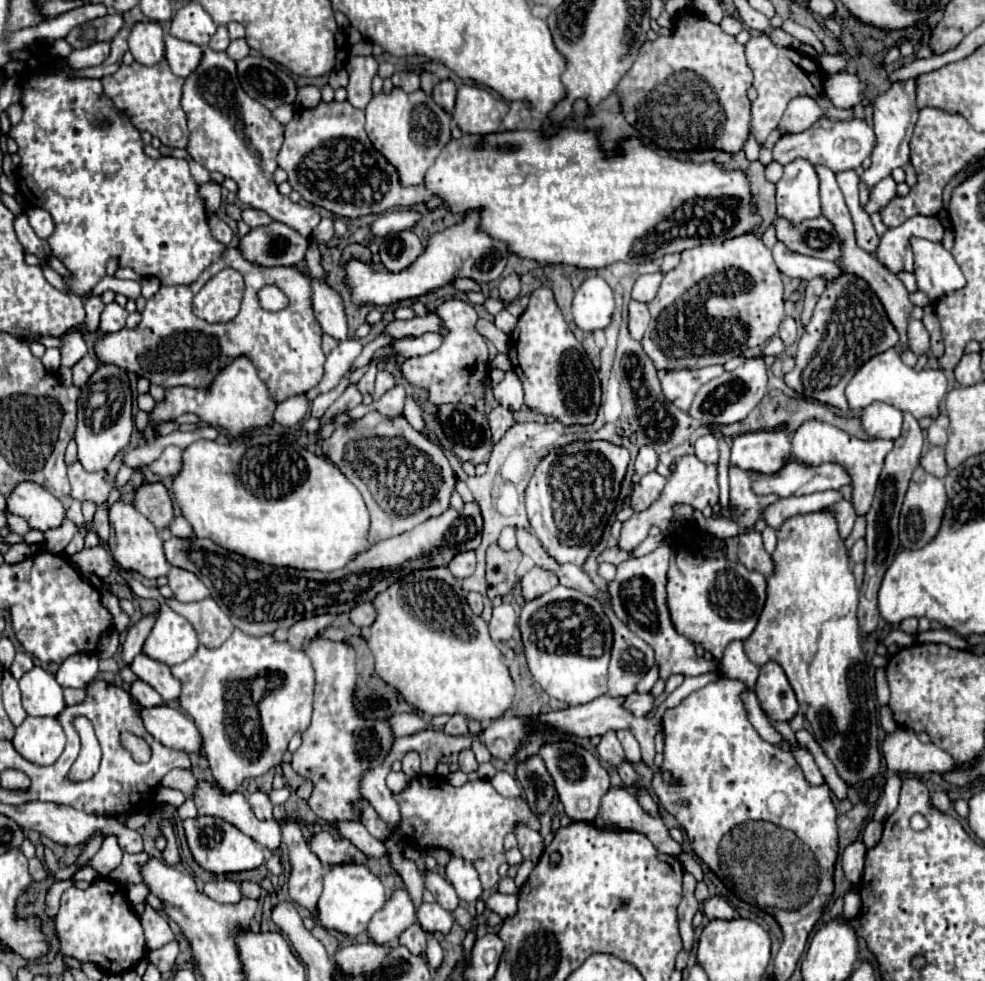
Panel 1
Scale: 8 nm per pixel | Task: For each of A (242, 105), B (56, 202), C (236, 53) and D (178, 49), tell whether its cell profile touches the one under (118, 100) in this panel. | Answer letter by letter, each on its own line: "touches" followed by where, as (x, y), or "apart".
A: touches (185, 113)
B: touches (118, 109)
C: apart
D: touches (171, 70)

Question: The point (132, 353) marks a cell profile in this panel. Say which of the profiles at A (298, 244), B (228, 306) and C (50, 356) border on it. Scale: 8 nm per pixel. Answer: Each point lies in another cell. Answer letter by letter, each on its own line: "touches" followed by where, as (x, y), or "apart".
A: touches (260, 264)
B: touches (206, 282)
C: apart

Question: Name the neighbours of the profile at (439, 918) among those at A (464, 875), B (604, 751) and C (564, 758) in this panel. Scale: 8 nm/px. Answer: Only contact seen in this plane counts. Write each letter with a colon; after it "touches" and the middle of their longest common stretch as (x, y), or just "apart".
A: apart
B: apart
C: apart

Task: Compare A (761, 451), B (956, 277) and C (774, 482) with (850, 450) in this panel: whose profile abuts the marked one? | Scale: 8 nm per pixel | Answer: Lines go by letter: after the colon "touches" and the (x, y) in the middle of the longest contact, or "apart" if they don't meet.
A: touches (791, 444)
B: apart
C: touches (828, 462)

